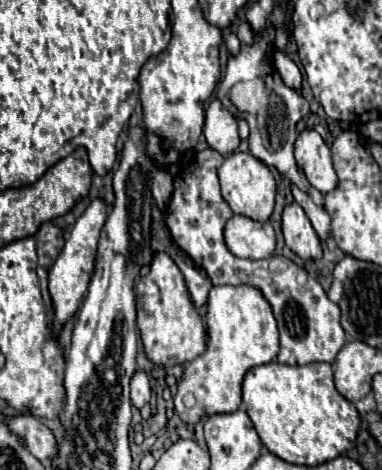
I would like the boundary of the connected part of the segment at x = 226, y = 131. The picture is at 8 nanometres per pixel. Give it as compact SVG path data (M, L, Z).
M212 99L206 109L206 123L204 123L204 137L208 145L218 151L220 155L228 155L238 149L238 123L232 113L218 101Z

